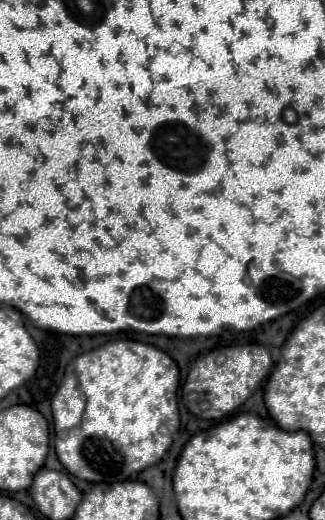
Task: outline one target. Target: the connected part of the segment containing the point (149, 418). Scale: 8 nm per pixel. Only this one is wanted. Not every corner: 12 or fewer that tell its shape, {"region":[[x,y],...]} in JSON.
{"region":[[110,341],[51,400],[68,473],[120,483],[178,431],[178,365]]}

